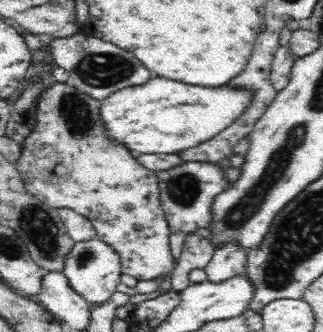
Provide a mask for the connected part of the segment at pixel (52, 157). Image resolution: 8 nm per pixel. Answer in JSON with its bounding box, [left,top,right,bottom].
[16,82,176,281]

